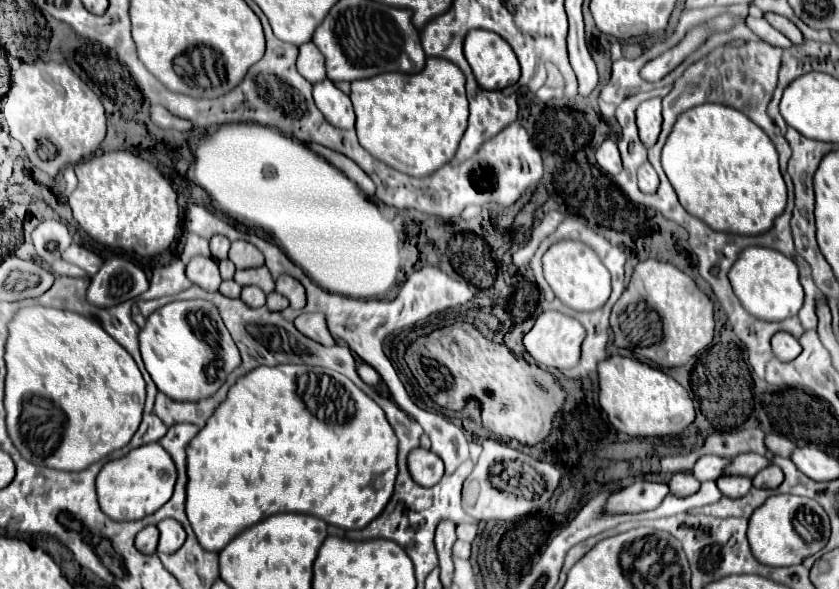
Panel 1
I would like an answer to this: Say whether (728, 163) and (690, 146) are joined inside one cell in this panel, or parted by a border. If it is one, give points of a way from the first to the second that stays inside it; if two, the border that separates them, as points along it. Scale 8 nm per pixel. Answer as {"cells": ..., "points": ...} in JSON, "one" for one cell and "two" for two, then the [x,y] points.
{"cells":"one","points":[[714,141]]}

